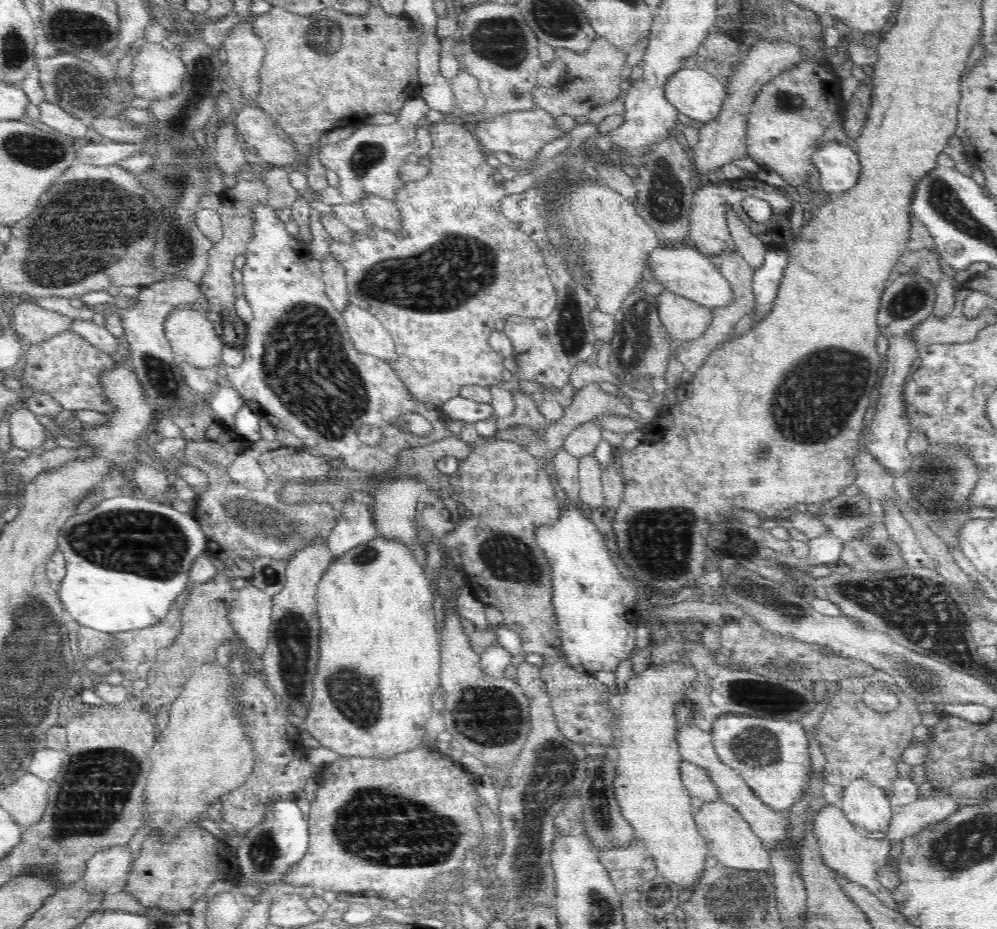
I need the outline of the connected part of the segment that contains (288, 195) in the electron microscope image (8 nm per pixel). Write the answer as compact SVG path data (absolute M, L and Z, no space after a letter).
M265 167L262 183L267 187L266 202L273 209L289 208L296 202L297 190L290 185L290 168Z

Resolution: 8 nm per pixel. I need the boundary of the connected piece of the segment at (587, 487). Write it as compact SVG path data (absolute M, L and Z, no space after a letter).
M594 455L579 459L579 502L586 509L604 505L601 474L602 468Z

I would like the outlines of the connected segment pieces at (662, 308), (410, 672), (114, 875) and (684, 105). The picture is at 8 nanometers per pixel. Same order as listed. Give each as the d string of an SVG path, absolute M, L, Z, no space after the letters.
M666 290L656 299L659 319L675 342L702 336L712 322L712 309L693 300Z
M376 537L344 551L330 563L323 575L314 595L318 603L317 609L321 624L319 659L313 680L314 694L310 701L308 714L303 718L304 730L316 738L321 746L329 748L343 757L389 759L394 755L420 747L422 738L424 738L424 726L427 726L428 718L436 717L432 712L432 695L440 689L441 680L441 646L438 631L436 631L436 614L432 605L435 598L434 587L430 582L428 573L424 571L424 566L416 560L414 551L410 547L400 541Z
M122 845L104 848L87 862L84 872L84 889L90 893L104 893L107 888L119 884L132 868L132 854Z
M686 65L666 81L664 92L678 113L703 124L718 117L727 90L704 68Z

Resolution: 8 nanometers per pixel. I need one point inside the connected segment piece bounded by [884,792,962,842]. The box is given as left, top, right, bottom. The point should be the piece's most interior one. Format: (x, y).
(909, 819)

